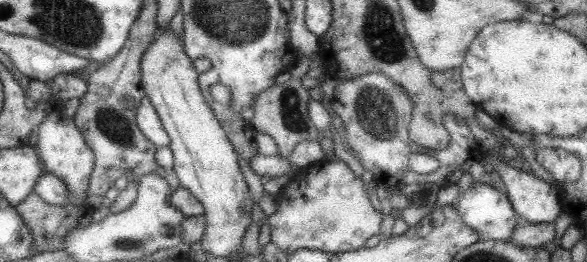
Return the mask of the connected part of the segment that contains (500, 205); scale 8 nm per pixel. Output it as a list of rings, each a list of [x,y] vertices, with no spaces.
[[[473,182],[462,192],[453,204],[463,226],[469,227],[479,235],[479,240],[510,242],[511,233],[521,223],[503,190],[487,183]]]

